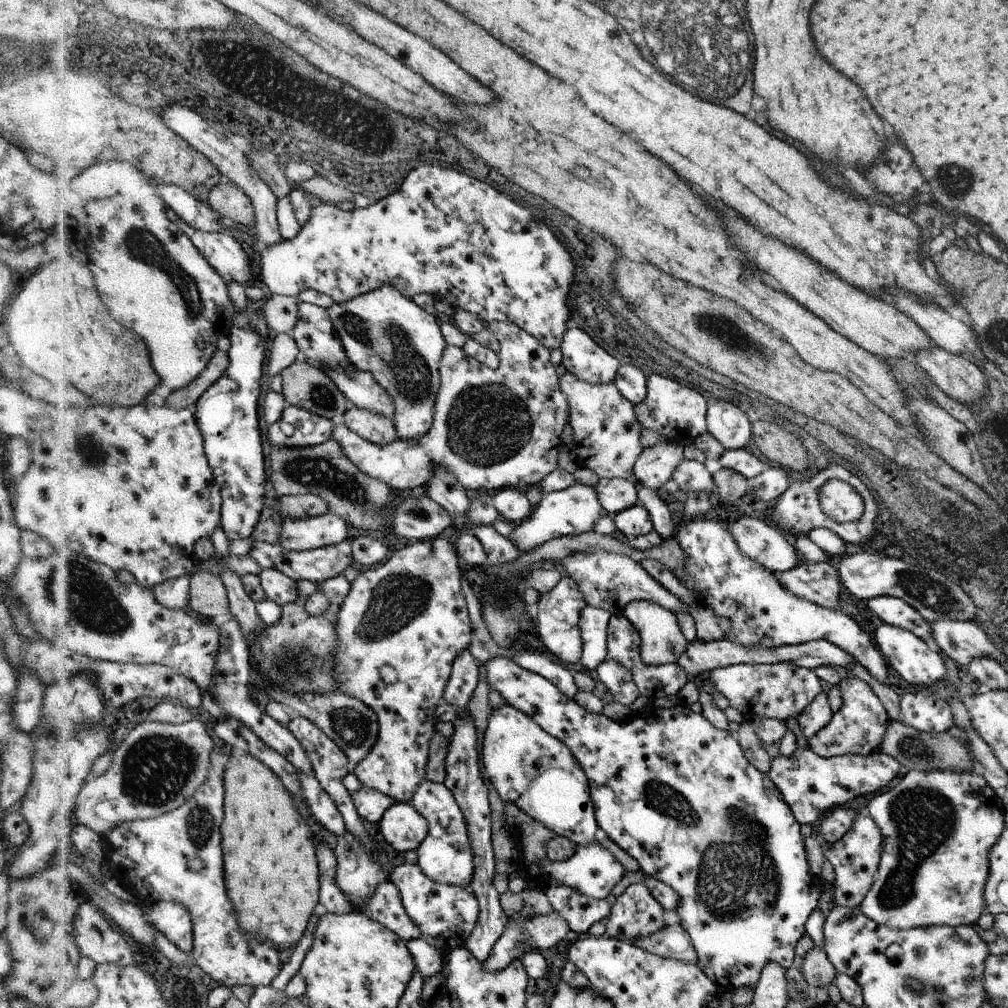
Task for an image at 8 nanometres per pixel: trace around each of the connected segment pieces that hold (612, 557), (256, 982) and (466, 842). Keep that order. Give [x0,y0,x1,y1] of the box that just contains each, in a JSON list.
[[562,551,689,615],[108,748,284,987],[410,777,474,888]]

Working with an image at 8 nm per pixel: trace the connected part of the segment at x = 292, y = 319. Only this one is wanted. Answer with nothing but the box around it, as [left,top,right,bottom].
[263,294,301,333]

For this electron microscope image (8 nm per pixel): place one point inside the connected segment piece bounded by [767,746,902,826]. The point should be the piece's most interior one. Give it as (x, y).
(811, 784)

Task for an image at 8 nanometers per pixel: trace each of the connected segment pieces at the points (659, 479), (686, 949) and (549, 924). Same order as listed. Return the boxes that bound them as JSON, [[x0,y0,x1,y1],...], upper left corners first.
[[633,439,682,491],[628,924,698,965],[481,910,570,973]]

